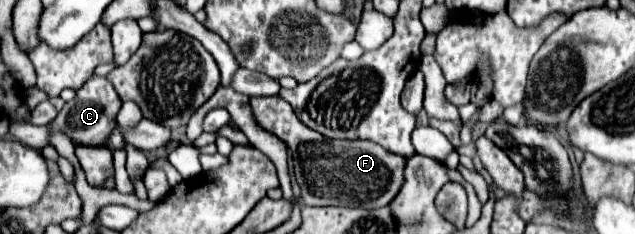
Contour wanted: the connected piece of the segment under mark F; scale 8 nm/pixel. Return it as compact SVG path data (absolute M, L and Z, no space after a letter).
M256 96L250 100L260 126L276 134L292 152L294 174L302 188L306 206L344 206L344 208L382 208L394 200L402 186L402 166L406 158L392 154L370 140L330 140L302 126L288 102L278 96Z

